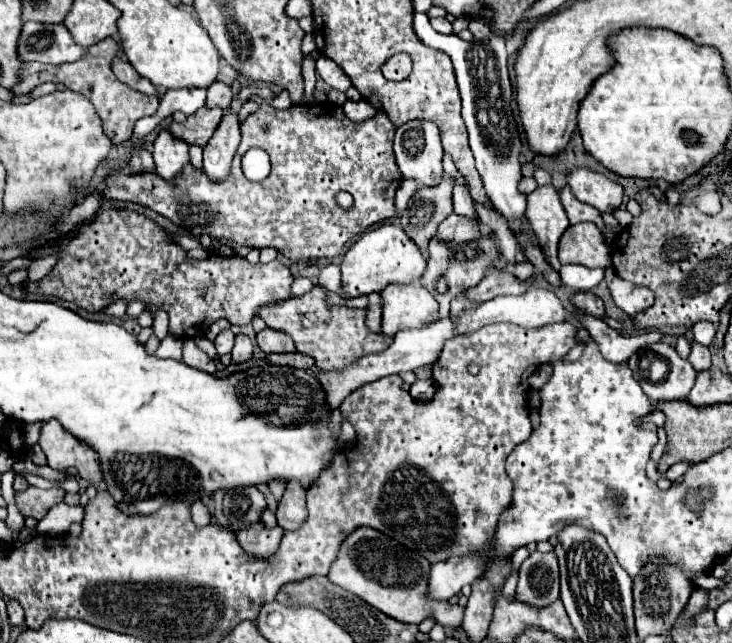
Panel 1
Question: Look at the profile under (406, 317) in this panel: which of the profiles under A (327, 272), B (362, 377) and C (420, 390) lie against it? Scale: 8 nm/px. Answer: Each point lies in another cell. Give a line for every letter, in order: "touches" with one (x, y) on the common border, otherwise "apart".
A: apart
B: touches (415, 328)
C: apart

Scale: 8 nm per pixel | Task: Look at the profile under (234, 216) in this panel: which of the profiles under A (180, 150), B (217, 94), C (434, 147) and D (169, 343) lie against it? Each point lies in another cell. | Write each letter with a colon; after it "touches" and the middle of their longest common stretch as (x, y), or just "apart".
A: touches (172, 179)
B: apart
C: touches (394, 154)
D: apart

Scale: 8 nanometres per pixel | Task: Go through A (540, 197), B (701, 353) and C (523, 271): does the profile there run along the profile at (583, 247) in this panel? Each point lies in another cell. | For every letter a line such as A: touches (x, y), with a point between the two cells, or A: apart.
A: touches (558, 245)
B: apart
C: apart

